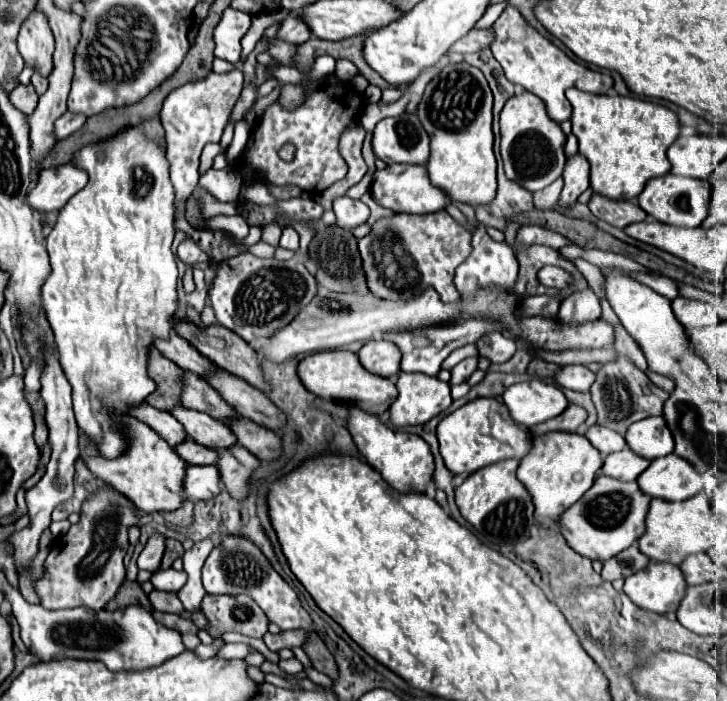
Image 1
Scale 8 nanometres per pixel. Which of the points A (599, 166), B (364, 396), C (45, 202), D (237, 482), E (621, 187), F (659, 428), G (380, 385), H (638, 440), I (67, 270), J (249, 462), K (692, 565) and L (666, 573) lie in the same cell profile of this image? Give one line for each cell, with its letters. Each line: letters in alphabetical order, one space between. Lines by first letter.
A E
B G
C
D J
F H
I
K
L

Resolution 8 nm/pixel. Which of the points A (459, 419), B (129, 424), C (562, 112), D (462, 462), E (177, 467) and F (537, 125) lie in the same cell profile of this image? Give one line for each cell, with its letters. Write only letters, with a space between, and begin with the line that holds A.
A D
B E
C
F

